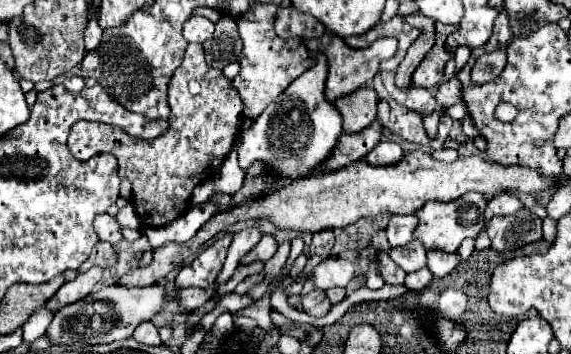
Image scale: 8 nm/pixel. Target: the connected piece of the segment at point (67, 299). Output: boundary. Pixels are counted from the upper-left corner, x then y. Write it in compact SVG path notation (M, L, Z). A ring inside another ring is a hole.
M93 267L87 272L79 274L74 281L64 283L58 289L58 293L52 299L48 299L46 309L50 313L56 313L56 311L60 311L66 305L72 305L72 303L84 299L86 295L92 293L92 289L102 279L103 272L104 269L101 267Z

